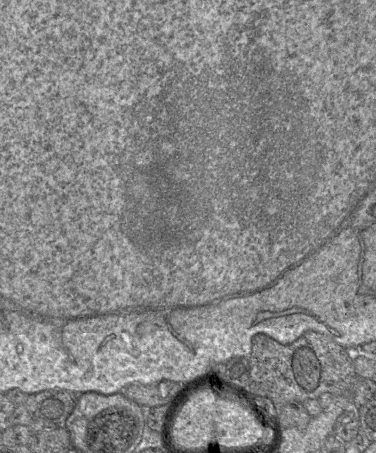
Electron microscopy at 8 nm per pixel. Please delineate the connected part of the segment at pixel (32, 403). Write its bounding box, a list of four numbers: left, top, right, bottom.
[24,390,77,426]

